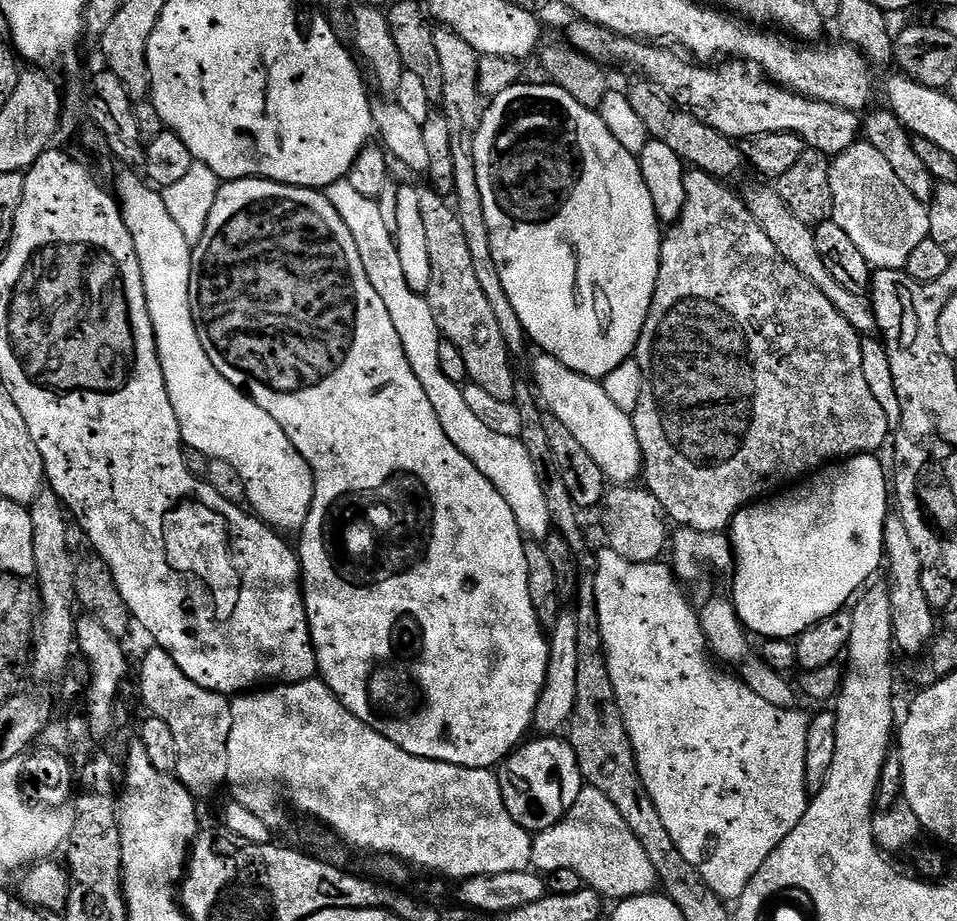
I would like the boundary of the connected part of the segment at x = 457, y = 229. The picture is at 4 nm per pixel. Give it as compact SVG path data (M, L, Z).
M428 186L420 188L420 205L426 247L430 249L430 286L426 295L440 335L458 346L471 383L482 386L482 390L498 398L498 402L513 402L518 377L512 373L510 349L502 338L502 330L498 330L498 318L494 318L494 310L490 310L490 301L482 294L482 286L474 275L470 246L466 246L466 233L462 231L462 222L458 222L456 209Z

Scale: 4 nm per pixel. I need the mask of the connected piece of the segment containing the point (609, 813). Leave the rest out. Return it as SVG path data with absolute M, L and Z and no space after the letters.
M587 786L578 794L578 802L570 806L568 813L557 824L533 835L532 868L541 874L574 870L587 887L594 889L605 901L612 900L611 902L647 896L655 893L658 888L654 866L650 863L646 850L642 850L642 842L638 842L638 838L634 838L634 833L630 831L630 826L626 826L626 818L618 814L614 802L610 802L602 790Z

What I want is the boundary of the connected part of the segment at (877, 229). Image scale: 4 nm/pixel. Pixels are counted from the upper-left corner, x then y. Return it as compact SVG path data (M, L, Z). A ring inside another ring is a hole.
M867 142L852 144L835 157L831 165L832 220L850 234L850 242L862 250L869 264L876 268L903 269L918 242L929 239L930 218L926 205L902 186L902 178L894 174L886 158Z

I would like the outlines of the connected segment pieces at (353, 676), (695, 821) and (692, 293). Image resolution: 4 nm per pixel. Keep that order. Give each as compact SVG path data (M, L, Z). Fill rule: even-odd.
M259 178L229 180L221 183L218 198L214 198L214 207L210 209L210 218L206 218L206 230L202 234L202 238L195 241L192 250L190 302L198 338L202 338L202 346L206 350L206 354L210 354L210 362L214 362L218 374L222 374L222 378L226 378L226 382L230 382L234 387L246 390L249 398L258 406L262 406L262 410L266 410L266 414L270 414L270 418L274 418L274 422L278 422L278 426L282 426L286 438L290 438L290 442L294 442L298 454L302 454L302 458L312 471L314 502L298 536L300 539L298 555L300 557L304 609L308 615L312 645L316 651L316 671L319 679L323 680L326 687L338 697L342 706L346 706L346 710L350 710L350 714L354 714L359 720L366 722L366 726L370 726L386 738L390 738L390 742L394 742L394 746L406 750L406 754L414 754L418 758L427 760L446 762L454 766L495 769L497 765L507 760L517 745L529 735L529 733L527 734L528 728L530 732L533 727L532 719L538 706L538 698L542 694L542 686L546 682L549 637L546 635L546 629L538 622L538 614L530 602L528 563L524 549L526 540L518 522L514 522L513 508L506 506L506 498L502 498L502 494L478 470L478 466L474 466L474 462L470 462L470 458L466 458L466 454L462 454L462 450L458 450L458 446L454 446L454 442L450 442L450 438L446 438L446 430L442 430L442 422L438 422L438 414L434 414L434 406L430 406L430 398L426 398L426 390L422 390L422 382L418 382L418 378L414 378L414 370L406 358L402 338L398 334L398 330L394 330L394 322L390 322L390 310L386 310L386 302L382 302L378 290L374 290L374 286L370 286L370 278L366 278L366 266L362 266L362 257L358 255L358 246L354 246L354 234L350 234L350 226L346 226L346 222L342 222L342 218L338 218L338 210L334 210L334 206L330 206L328 197L323 191L314 188L295 188L289 184L279 184L273 180ZM392 648L412 648L412 660L396 660L393 664L386 665L385 668L376 668L376 664L391 658Z
M607 554L608 556L597 555L594 560L594 570L598 575L598 603L600 605L600 625L602 626L602 638L604 639L604 653L608 659L608 669L610 670L610 682L614 682L614 694L618 698L618 706L622 710L622 718L626 722L626 730L630 734L630 742L632 749L636 755L636 769L642 778L642 782L646 786L646 790L650 794L650 798L654 802L654 806L658 806L658 818L662 818L662 826L666 826L666 834L670 834L670 838L674 838L674 846L678 846L678 850L682 854L682 858L686 858L686 862L690 862L690 866L694 866L694 870L698 870L700 877L706 882L706 886L710 886L710 890L714 890L714 894L718 894L720 899L725 902L733 902L744 892L744 887L751 885L756 879L758 870L762 866L762 862L766 862L766 858L770 858L770 854L774 854L774 850L782 842L782 838L786 838L786 834L790 834L790 830L794 830L794 826L798 826L798 822L802 822L802 818L808 809L810 793L806 786L806 730L808 729L809 717L803 716L800 710L796 708L779 708L778 706L770 706L770 702L758 698L758 694L754 694L754 690L747 688L743 680L733 678L733 680L716 680L717 665L710 659L710 649L708 639L704 637L704 631L700 625L700 618L697 609L692 609L692 604L688 601L686 593L680 589L680 584L676 581L676 576L670 569L664 565L664 562L655 564L629 564L622 557L615 554Z
M695 170L685 171L684 181L686 206L682 206L679 220L667 229L660 241L658 282L650 314L636 343L634 358L638 366L642 366L642 395L638 398L638 406L630 415L644 459L643 483L654 494L654 498L658 498L665 517L680 528L723 533L745 504L759 501L775 493L781 486L791 485L829 462L840 462L850 456L879 453L879 448L887 440L889 443L890 429L882 406L878 406L874 394L870 394L870 386L862 374L860 333L854 330L854 326L850 326L850 322L846 322L846 318L842 318L842 314L838 314L838 310L834 310L830 298L826 298L826 294L822 294L822 290L818 290L814 282L802 278L802 274L798 274L798 270L794 270L794 266L790 266L790 262L786 262L786 258L778 254L774 242L766 238L766 230L762 230L762 226L758 226L756 219L748 213L743 199L739 195L735 196L724 185L727 183Z

